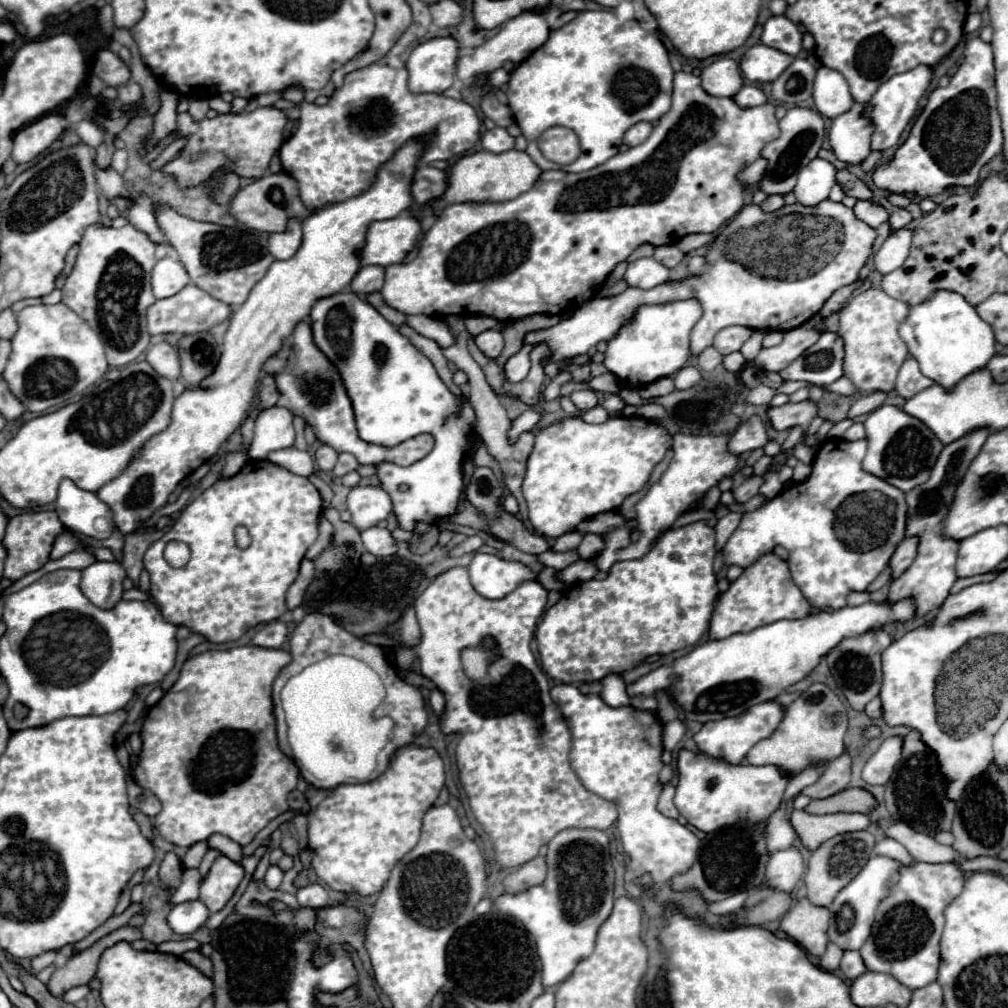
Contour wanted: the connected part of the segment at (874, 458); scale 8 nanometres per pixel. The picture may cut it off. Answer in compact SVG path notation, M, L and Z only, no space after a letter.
M881 405L873 413L869 413L863 425L867 431L867 455L863 459L863 469L867 473L885 479L905 493L927 481L943 449L943 443L923 421L905 413L901 407Z

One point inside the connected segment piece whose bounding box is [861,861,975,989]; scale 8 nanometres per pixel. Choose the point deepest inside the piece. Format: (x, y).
(904, 942)

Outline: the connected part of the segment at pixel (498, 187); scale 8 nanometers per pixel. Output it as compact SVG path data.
M505 151L505 153L473 153L463 155L449 171L449 187L439 201L431 201L429 205L439 213L449 203L463 203L463 201L511 201L521 193L529 191L533 183L539 179L543 171L531 161L525 151Z

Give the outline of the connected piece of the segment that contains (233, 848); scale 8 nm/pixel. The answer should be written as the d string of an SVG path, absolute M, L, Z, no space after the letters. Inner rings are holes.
M211 835L211 837L207 839L207 843L209 843L211 849L221 851L221 853L227 855L229 859L233 859L235 863L239 863L239 861L243 859L243 849L241 849L241 845L235 843L235 841L231 841L229 837L223 837L223 835Z

